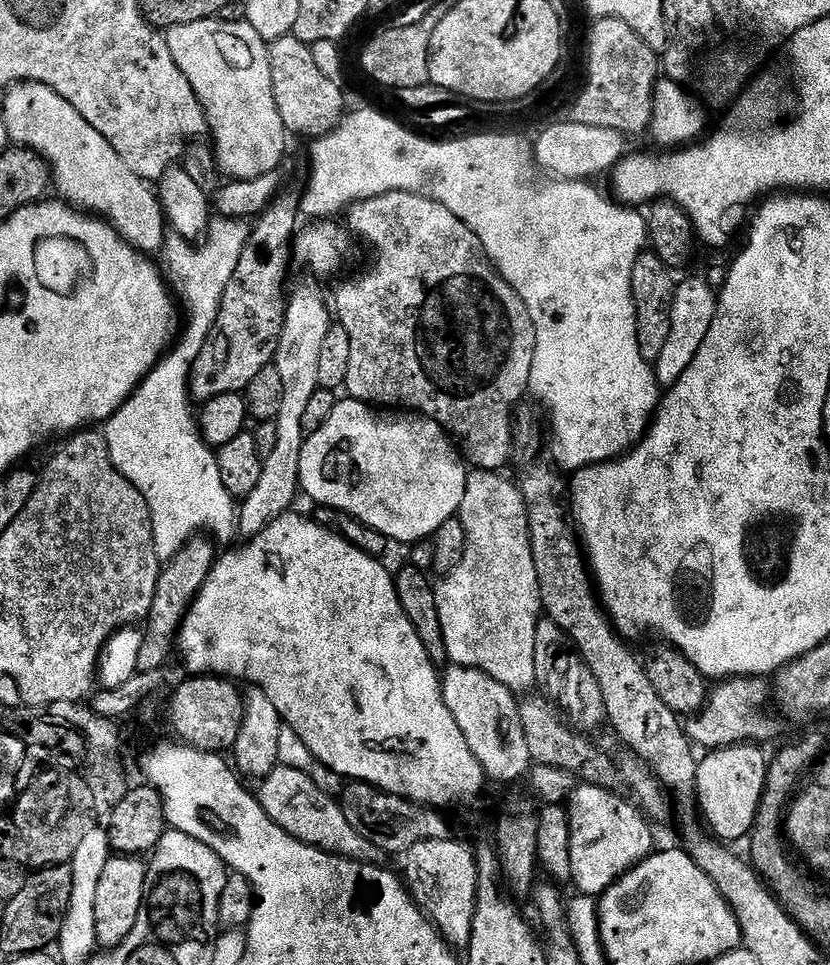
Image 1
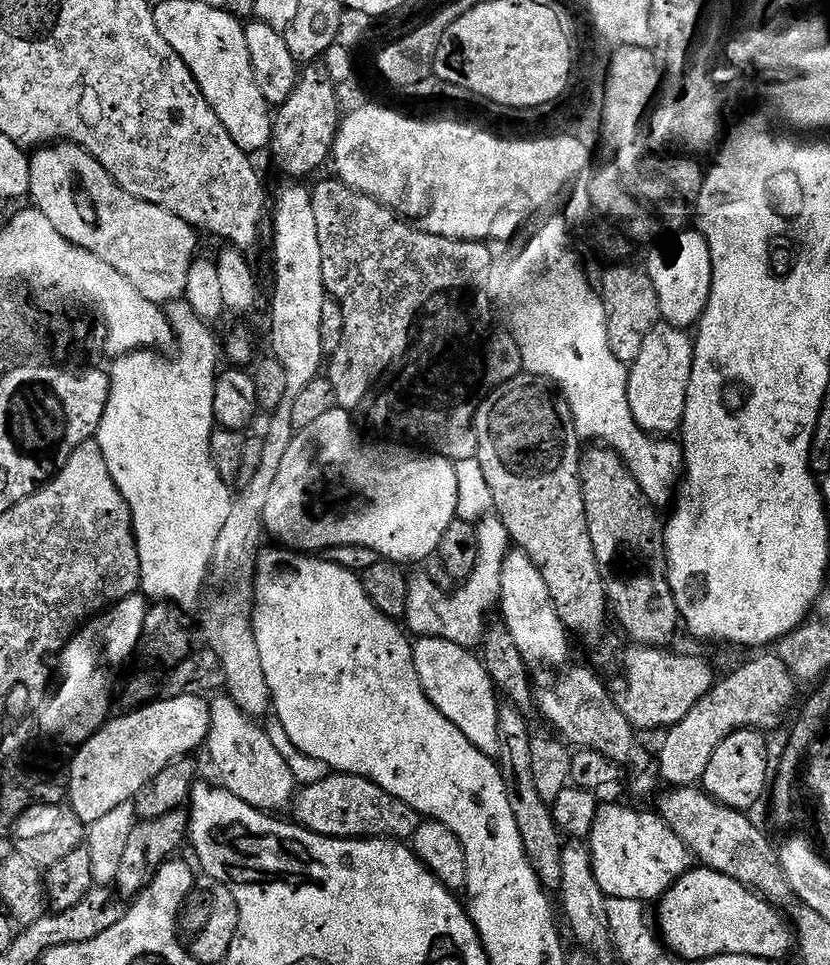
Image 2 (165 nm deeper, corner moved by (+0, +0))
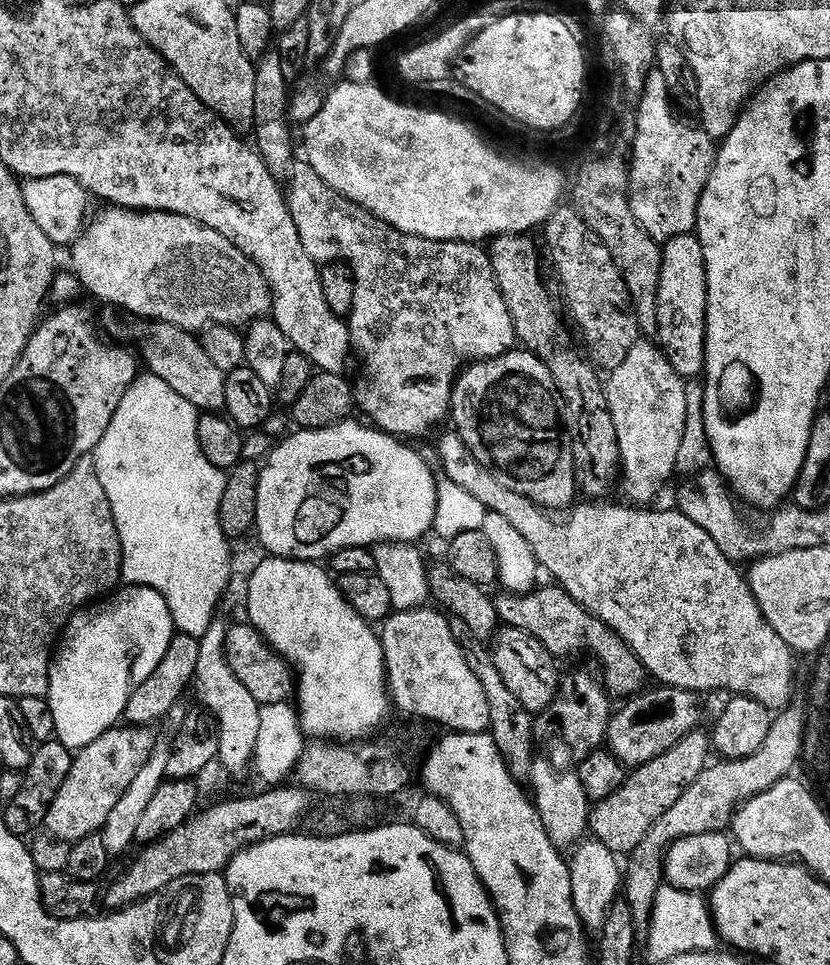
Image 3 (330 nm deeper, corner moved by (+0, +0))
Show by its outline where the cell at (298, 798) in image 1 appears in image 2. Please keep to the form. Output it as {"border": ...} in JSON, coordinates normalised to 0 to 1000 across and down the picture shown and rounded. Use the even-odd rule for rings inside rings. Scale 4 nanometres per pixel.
{"border":[[[273,719],[261,720],[253,733],[255,743],[248,780],[265,803],[267,816],[302,837],[312,837],[316,841],[333,844],[336,837],[346,838],[359,820],[359,813],[349,794],[345,794],[345,785],[330,777],[330,769],[325,769],[322,758],[312,754],[308,751],[312,749],[296,741]]]}

